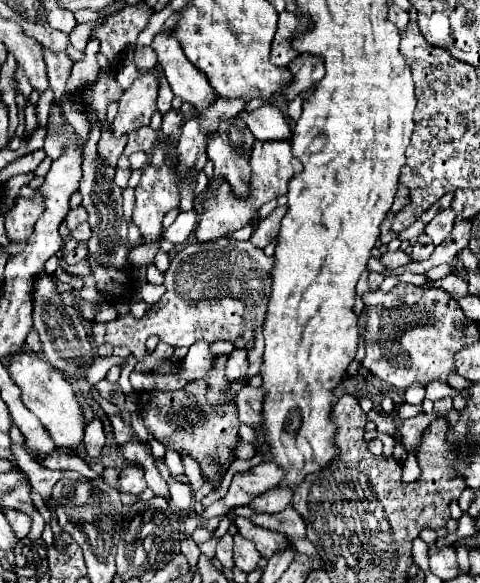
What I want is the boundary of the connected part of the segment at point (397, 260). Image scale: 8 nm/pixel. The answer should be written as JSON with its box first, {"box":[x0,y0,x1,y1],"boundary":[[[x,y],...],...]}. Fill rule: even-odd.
{"box":[380,250,412,268],"boundary":[[[396,250],[396,252],[386,252],[380,256],[380,262],[388,268],[402,268],[402,266],[408,266],[412,264],[412,256],[404,250]]]}

